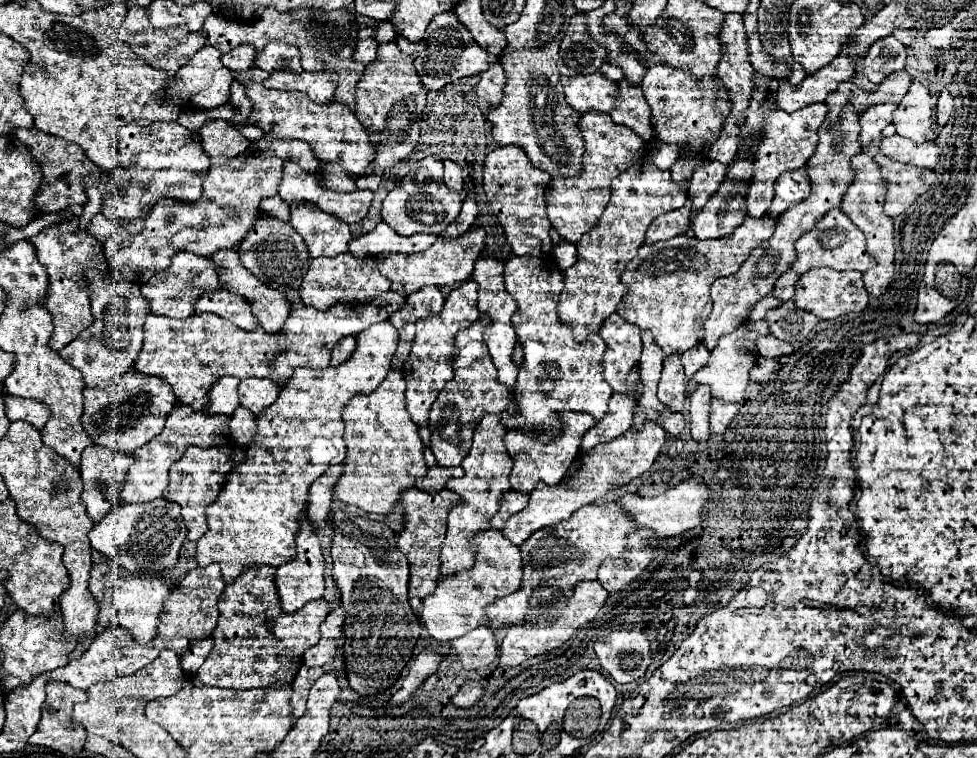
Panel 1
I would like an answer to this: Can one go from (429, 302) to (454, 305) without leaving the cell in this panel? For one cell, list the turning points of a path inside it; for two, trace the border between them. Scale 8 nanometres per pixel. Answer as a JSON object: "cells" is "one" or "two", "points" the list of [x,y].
{"cells":"two","points":[[414,324],[419,319],[427,318],[429,317],[429,315],[439,314],[443,310],[444,298]]}

